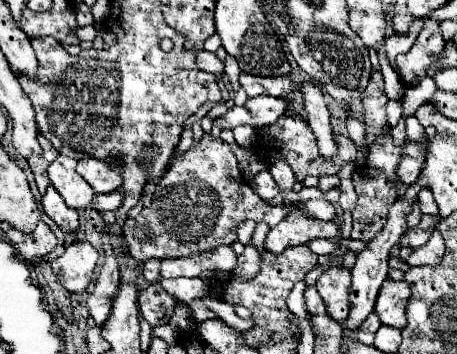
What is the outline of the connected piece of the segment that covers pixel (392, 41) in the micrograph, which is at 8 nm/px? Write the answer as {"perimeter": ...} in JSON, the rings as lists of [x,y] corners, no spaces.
{"perimeter":[[[417,18],[410,26],[408,33],[394,33],[386,38],[384,42],[385,53],[394,70],[396,70],[396,56],[400,53],[407,53],[411,49],[423,24],[424,20],[422,18]]]}

